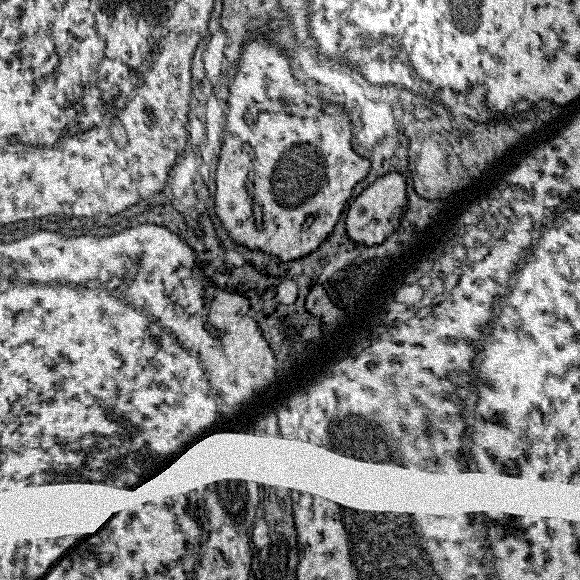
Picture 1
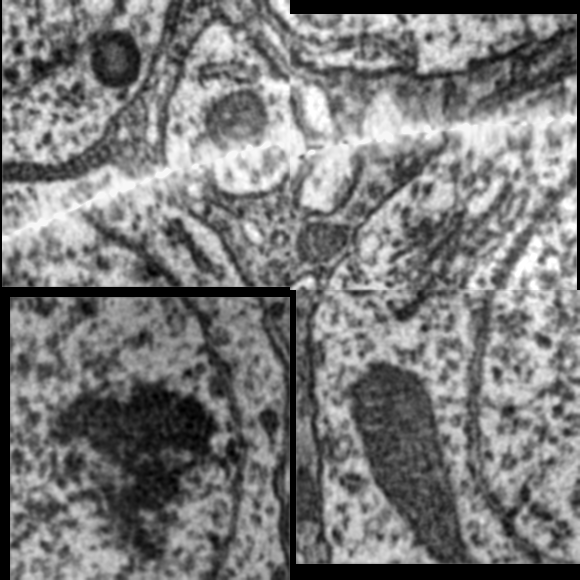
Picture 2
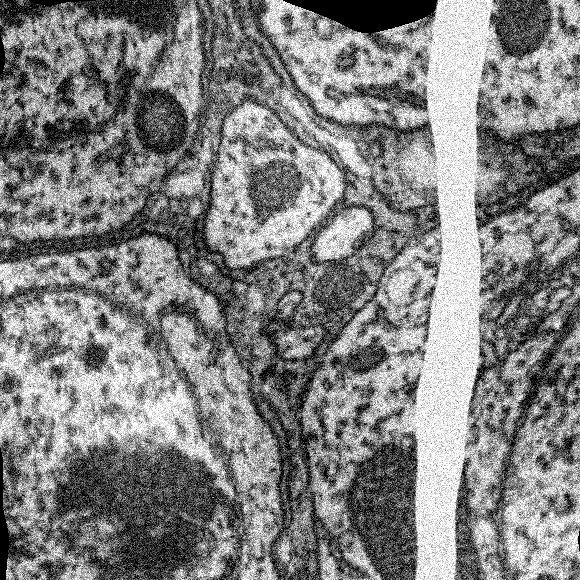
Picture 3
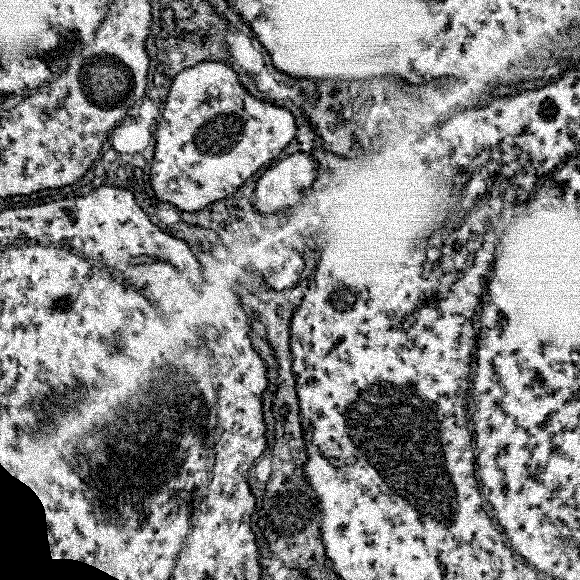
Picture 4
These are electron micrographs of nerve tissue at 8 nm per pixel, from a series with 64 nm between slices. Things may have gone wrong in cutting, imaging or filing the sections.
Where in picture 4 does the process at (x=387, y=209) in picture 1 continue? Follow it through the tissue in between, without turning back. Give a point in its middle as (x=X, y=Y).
(x=283, y=185)

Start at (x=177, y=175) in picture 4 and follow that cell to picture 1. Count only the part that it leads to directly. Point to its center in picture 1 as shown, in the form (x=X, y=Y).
(x=290, y=174)

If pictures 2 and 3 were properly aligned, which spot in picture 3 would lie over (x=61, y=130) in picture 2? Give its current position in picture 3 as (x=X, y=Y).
(x=98, y=198)

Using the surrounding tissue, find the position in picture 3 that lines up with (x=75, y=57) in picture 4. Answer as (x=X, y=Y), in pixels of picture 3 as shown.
(x=134, y=92)

